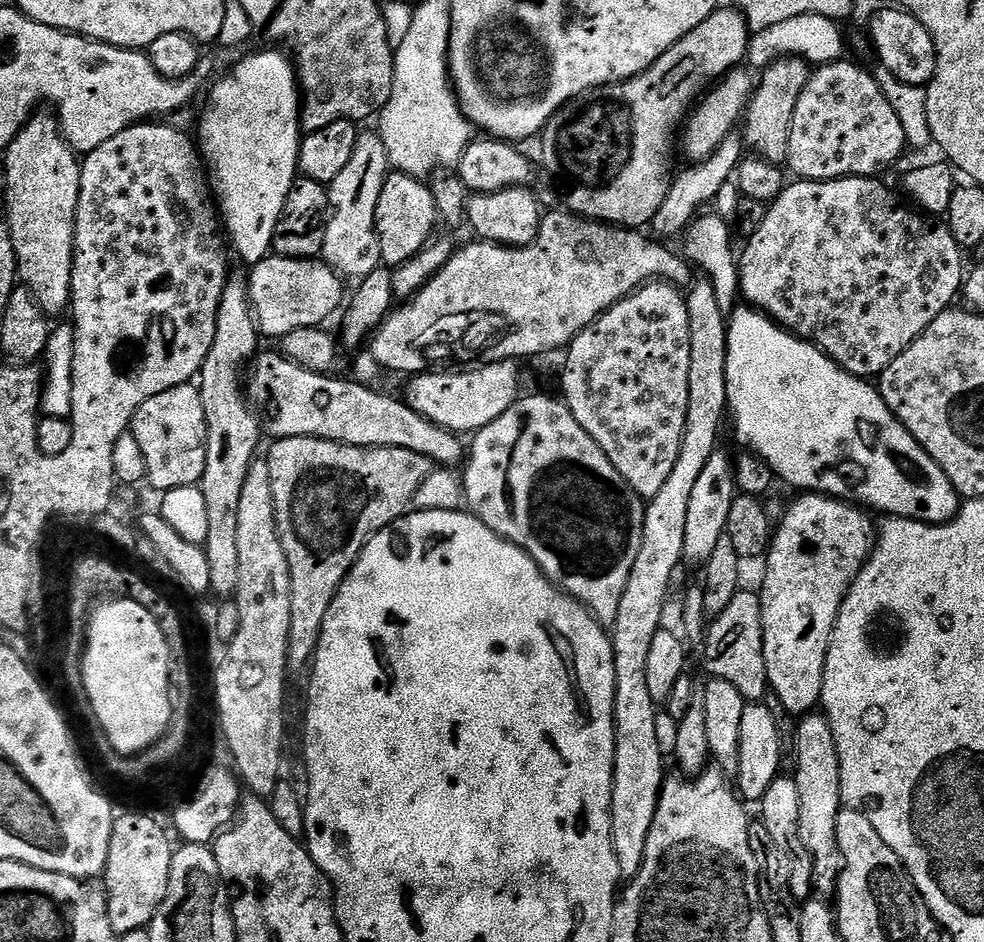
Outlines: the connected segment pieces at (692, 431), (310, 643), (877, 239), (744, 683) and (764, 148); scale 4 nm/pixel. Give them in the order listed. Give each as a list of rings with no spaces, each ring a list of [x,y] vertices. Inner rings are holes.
[[[701,278],[687,289],[684,301],[690,314],[690,402],[686,406],[686,430],[678,462],[666,477],[662,490],[647,501],[642,526],[642,546],[630,570],[626,590],[618,606],[618,618],[610,625],[614,678],[616,679],[616,753],[612,775],[612,841],[618,858],[620,875],[631,878],[638,874],[646,854],[650,822],[658,810],[660,791],[664,789],[666,755],[659,749],[656,716],[658,705],[650,698],[646,683],[646,666],[650,663],[650,646],[654,634],[662,631],[664,607],[668,604],[668,587],[676,576],[676,567],[684,560],[686,517],[690,493],[706,462],[718,450],[720,426],[726,422],[726,354],[728,353],[728,320],[715,298],[712,281]]]
[[[295,436],[285,440],[276,440],[273,448],[266,453],[266,459],[270,466],[270,486],[274,490],[274,514],[276,515],[276,529],[278,538],[282,542],[282,550],[286,554],[286,562],[290,566],[290,638],[288,639],[288,667],[293,673],[300,672],[311,665],[315,655],[316,647],[320,641],[320,631],[322,622],[332,605],[332,599],[340,589],[340,583],[348,576],[348,571],[352,569],[360,551],[368,545],[368,539],[374,534],[378,534],[384,528],[389,528],[395,520],[399,520],[412,508],[412,499],[418,492],[418,486],[426,482],[426,478],[434,471],[432,461],[422,454],[414,454],[414,450],[405,448],[363,448],[362,446],[350,446],[349,444],[339,444],[333,440],[323,440],[313,436]]]
[[[846,176],[843,180],[802,180],[797,179],[789,183],[781,192],[780,197],[771,201],[770,207],[764,213],[762,226],[754,235],[747,237],[744,253],[738,256],[740,271],[740,287],[743,299],[758,312],[775,320],[780,327],[797,336],[799,340],[806,340],[810,344],[821,348],[839,368],[845,368],[851,376],[861,378],[876,378],[881,372],[902,354],[915,340],[927,330],[930,322],[938,318],[946,309],[953,307],[955,296],[961,295],[966,279],[964,268],[965,253],[954,242],[947,223],[935,224],[935,219],[921,214],[919,211],[908,212],[909,205],[903,199],[899,200],[880,178],[870,176]]]
[[[741,590],[707,625],[702,641],[704,647],[704,668],[713,680],[730,682],[742,694],[745,702],[760,702],[769,695],[766,658],[764,657],[764,639],[762,638],[762,606],[755,591]]]
[[[786,57],[774,61],[759,73],[755,81],[752,98],[742,117],[742,139],[752,148],[757,157],[771,164],[787,165],[790,154],[790,126],[794,122],[794,106],[806,90],[810,75],[810,65],[798,57]]]

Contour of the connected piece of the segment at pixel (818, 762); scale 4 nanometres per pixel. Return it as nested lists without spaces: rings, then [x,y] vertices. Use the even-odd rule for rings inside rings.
[[[805,714],[799,717],[796,726],[796,772],[798,786],[798,818],[800,837],[810,854],[812,863],[812,886],[820,898],[832,898],[836,883],[840,881],[840,847],[838,846],[838,814],[842,811],[840,791],[840,759],[834,746],[834,730],[830,730],[828,717],[823,714]]]

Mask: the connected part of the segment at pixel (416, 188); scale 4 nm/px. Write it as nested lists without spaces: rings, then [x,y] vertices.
[[[389,171],[376,211],[376,241],[380,247],[381,261],[393,269],[405,260],[414,258],[414,254],[418,254],[418,250],[433,239],[437,231],[436,223],[438,217],[431,187],[423,179],[404,172]]]

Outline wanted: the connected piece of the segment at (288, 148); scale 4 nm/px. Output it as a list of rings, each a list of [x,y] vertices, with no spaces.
[[[280,51],[280,52],[256,52],[253,54],[253,56],[248,56],[245,58],[245,60],[238,61],[237,64],[234,65],[233,68],[230,69],[229,72],[226,73],[225,76],[222,77],[221,80],[218,81],[217,84],[213,86],[212,97],[210,97],[208,100],[208,109],[205,110],[204,117],[202,117],[201,120],[199,117],[199,120],[198,120],[198,128],[200,124],[200,140],[198,136],[198,151],[206,165],[207,175],[210,177],[210,191],[214,197],[214,203],[218,209],[218,215],[222,221],[223,231],[226,233],[227,239],[230,241],[231,247],[234,249],[234,252],[235,252],[234,247],[236,247],[237,254],[240,255],[241,258],[245,260],[246,262],[245,265],[248,265],[248,266],[257,264],[257,262],[264,259],[265,256],[269,255],[269,253],[272,252],[272,239],[274,238],[274,230],[278,226],[278,218],[280,217],[280,215],[282,214],[282,210],[286,206],[286,198],[290,194],[292,185],[295,184],[298,179],[298,165],[300,163],[300,142],[302,139],[302,129],[300,127],[300,110],[302,107],[302,97],[300,95],[300,86],[296,78],[296,70],[295,70],[293,61],[289,59],[289,57],[285,55],[283,51]]]

